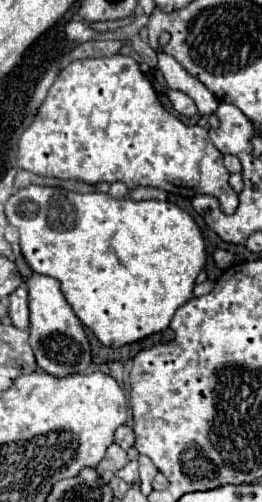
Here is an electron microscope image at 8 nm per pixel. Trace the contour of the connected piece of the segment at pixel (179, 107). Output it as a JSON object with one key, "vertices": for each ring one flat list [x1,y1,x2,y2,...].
{"vertices":[[168,90,168,98,170,98,170,102,172,102,172,106,174,106,174,110,176,110,178,114,184,114,184,116,194,116,194,114,198,112,198,110,196,110,194,100,192,100,188,94,184,94,184,92]]}

